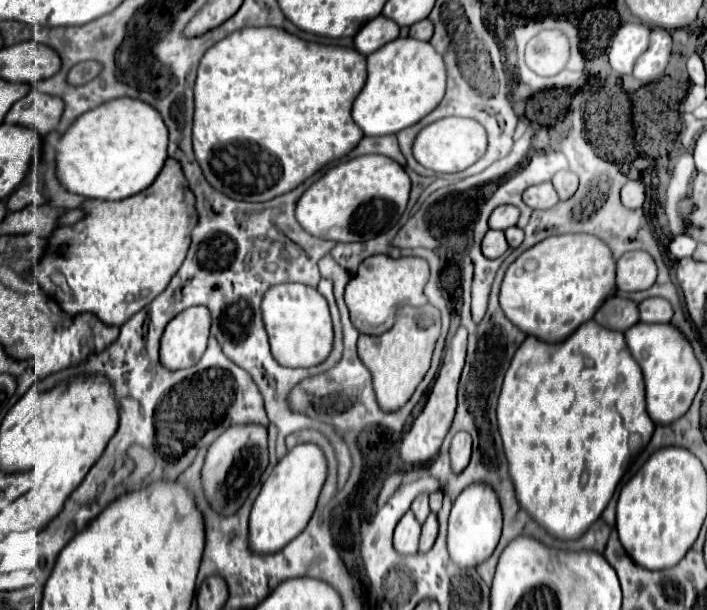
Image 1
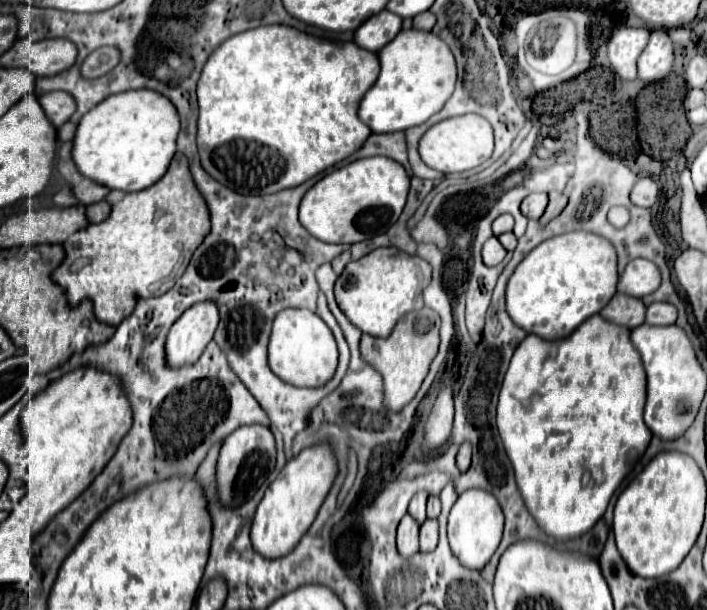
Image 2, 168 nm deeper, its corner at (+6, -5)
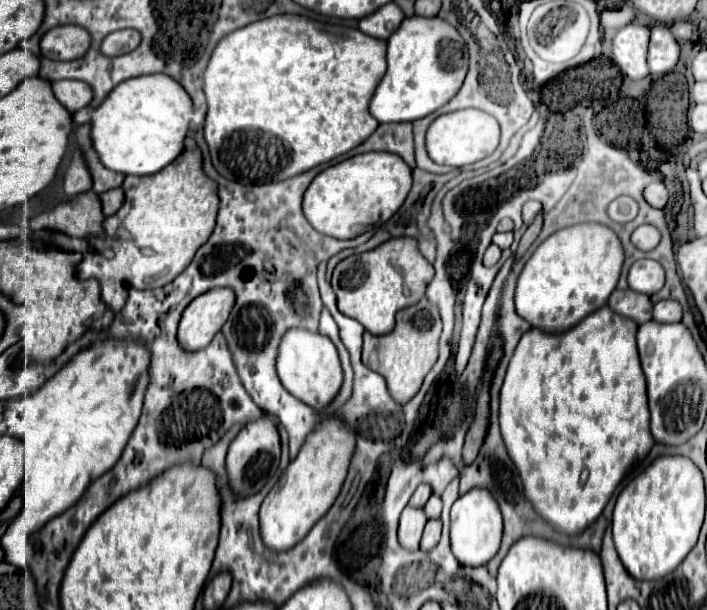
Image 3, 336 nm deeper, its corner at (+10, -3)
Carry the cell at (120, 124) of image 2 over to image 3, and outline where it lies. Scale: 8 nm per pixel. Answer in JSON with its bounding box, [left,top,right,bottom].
[92,74,192,174]

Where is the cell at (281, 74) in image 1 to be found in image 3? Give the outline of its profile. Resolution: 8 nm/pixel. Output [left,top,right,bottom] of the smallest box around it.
[204,14,386,184]

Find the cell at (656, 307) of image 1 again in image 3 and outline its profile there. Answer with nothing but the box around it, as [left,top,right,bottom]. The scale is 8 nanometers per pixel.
[654,300,682,322]

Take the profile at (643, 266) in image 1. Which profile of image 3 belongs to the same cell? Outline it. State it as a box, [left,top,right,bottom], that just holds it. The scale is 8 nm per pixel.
[628,260,664,294]

